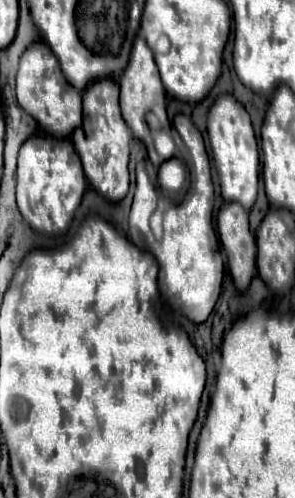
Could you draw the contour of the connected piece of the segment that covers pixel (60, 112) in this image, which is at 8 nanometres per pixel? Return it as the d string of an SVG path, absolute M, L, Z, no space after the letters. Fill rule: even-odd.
M42 41L30 45L20 59L16 95L22 109L26 109L26 113L30 113L38 121L38 125L52 137L70 137L70 133L78 127L78 121L82 121L82 93L66 81L66 77L60 71L58 59Z

